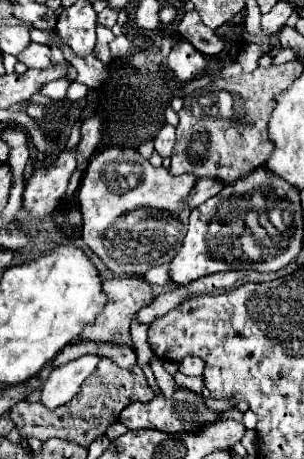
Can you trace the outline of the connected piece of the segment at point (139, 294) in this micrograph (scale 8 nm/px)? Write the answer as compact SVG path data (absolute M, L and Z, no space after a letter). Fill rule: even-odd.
M112 277L112 279L106 279L104 281L104 291L108 293L110 301L108 305L104 307L104 311L96 317L94 323L90 323L88 327L84 327L82 331L82 339L86 341L106 341L106 343L126 343L126 345L132 345L130 341L130 323L134 319L134 315L138 313L140 307L144 305L150 305L154 301L154 291L152 291L152 285L144 279L144 277Z

